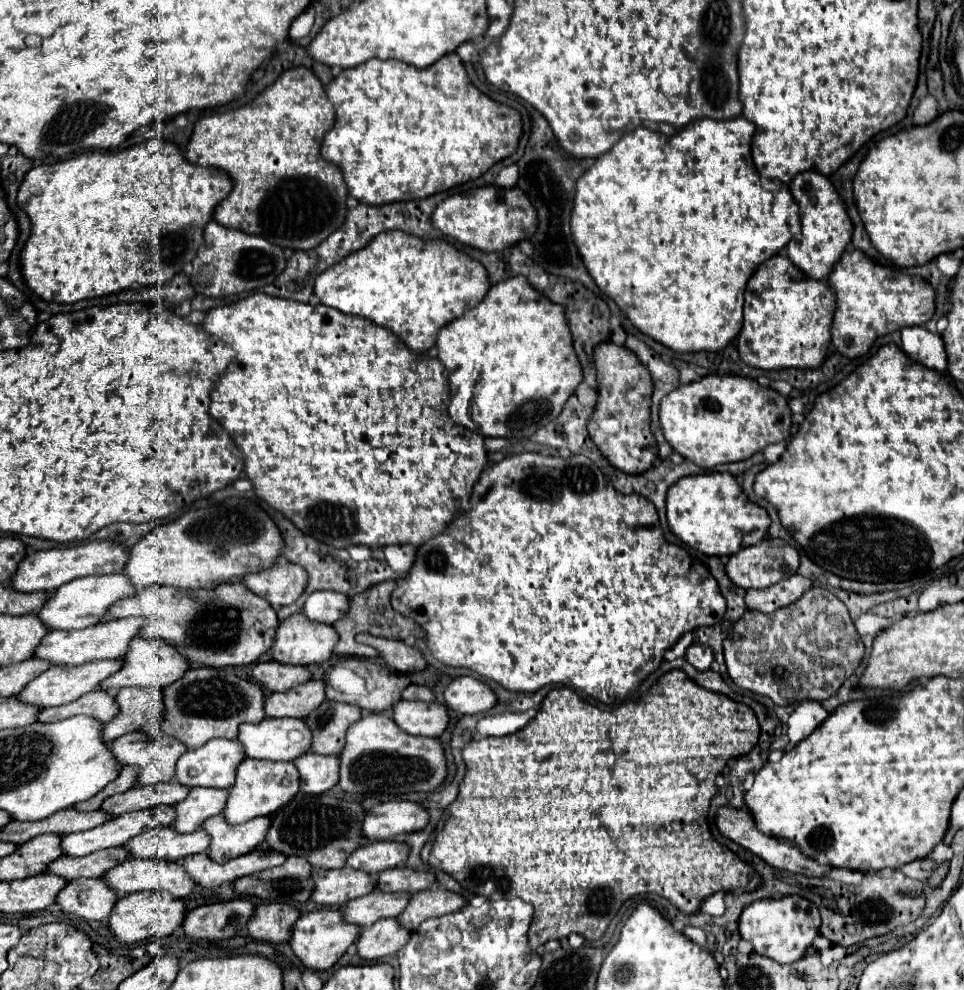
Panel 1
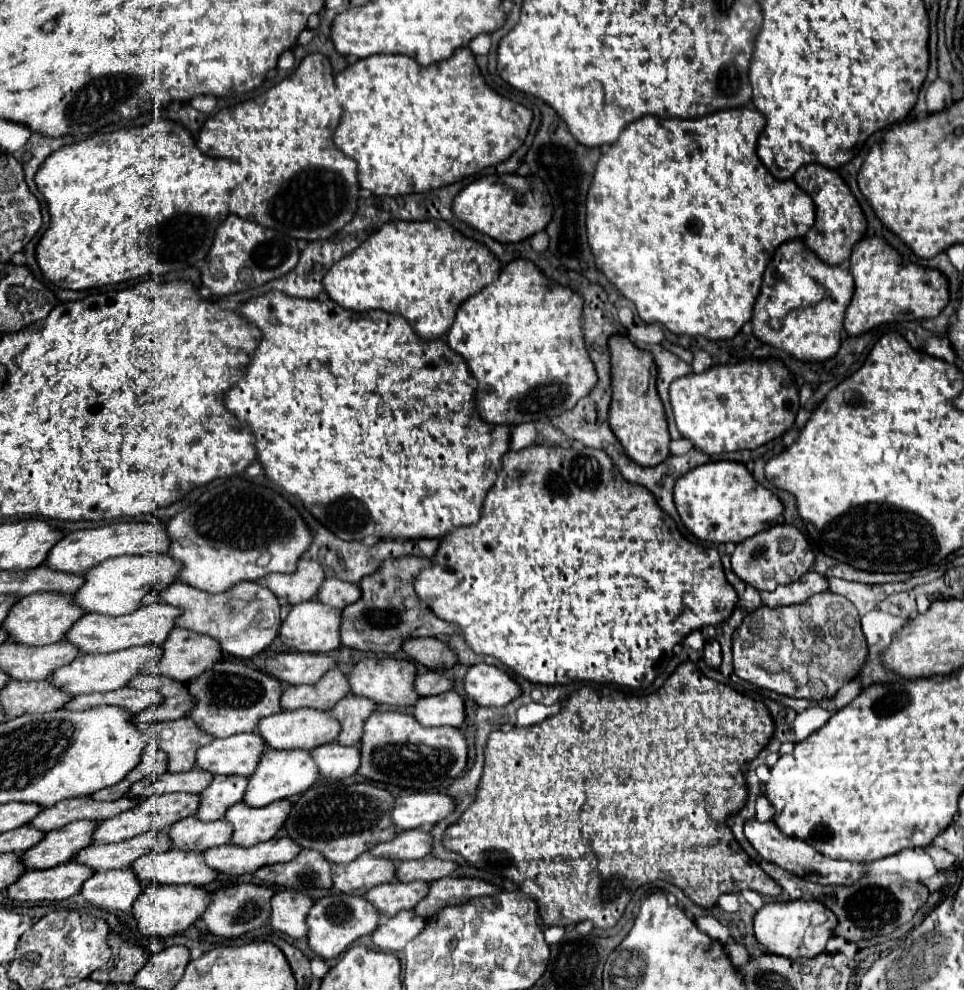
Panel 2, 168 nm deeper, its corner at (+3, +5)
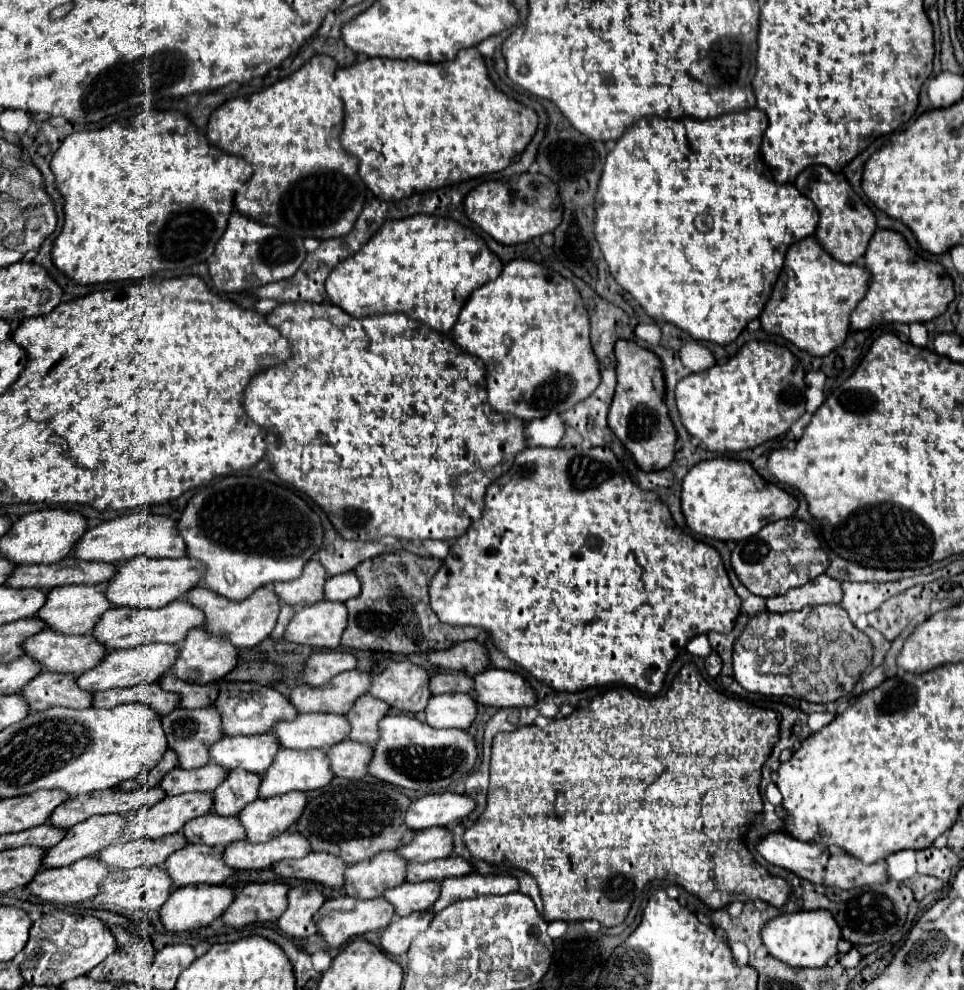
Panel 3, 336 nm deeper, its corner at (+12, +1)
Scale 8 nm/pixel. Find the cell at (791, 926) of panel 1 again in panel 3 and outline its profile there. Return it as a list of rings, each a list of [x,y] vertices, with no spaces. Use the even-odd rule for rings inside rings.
[[[800,910],[770,920],[762,930],[762,940],[774,958],[784,960],[794,968],[822,968],[830,958],[838,956],[838,942],[842,936],[840,926],[828,910]]]

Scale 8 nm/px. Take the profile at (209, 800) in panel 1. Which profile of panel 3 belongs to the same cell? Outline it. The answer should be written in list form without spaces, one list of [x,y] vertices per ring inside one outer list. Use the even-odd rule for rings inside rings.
[[[230,772],[228,778],[214,790],[214,812],[220,816],[238,816],[240,808],[254,802],[260,788],[260,774]]]

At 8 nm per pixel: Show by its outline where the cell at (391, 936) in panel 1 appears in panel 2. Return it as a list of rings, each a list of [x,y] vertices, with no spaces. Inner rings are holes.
[[[403,910],[403,912],[399,912],[399,914],[395,914],[393,918],[385,918],[385,920],[377,926],[377,930],[371,934],[371,940],[373,940],[373,944],[375,944],[379,950],[383,950],[383,952],[401,952],[401,950],[405,948],[405,944],[407,944],[409,940],[413,940],[413,938],[423,930],[423,926],[425,926],[425,920],[423,920],[421,916],[415,916],[411,910]]]

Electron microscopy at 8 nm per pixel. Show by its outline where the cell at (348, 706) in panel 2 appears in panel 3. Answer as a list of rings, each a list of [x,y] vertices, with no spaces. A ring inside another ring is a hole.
[[[364,694],[356,700],[354,708],[346,714],[352,726],[350,732],[350,740],[354,742],[364,742],[364,744],[376,744],[376,740],[380,738],[378,734],[378,722],[390,712],[390,706],[384,704],[382,700]]]

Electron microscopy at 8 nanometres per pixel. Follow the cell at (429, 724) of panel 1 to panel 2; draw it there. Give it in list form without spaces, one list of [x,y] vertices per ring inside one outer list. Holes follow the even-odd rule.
[[[445,692],[437,696],[419,698],[411,714],[423,726],[461,726],[465,718],[465,706],[457,692]]]

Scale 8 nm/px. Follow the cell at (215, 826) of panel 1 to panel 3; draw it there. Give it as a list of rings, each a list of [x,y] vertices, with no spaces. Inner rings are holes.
[[[292,792],[248,804],[238,814],[242,826],[246,828],[246,838],[250,842],[268,842],[276,838],[300,818],[306,802],[306,792]]]

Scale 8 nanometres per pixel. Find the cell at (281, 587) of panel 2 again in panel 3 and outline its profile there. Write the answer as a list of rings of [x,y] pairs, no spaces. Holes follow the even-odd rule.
[[[310,560],[304,566],[304,572],[298,580],[292,582],[276,582],[274,592],[280,596],[284,604],[290,606],[308,606],[316,604],[324,598],[324,582],[328,574],[318,560]]]

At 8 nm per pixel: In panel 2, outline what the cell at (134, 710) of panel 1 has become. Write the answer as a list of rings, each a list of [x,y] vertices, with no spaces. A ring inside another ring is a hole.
[[[139,674],[129,684],[129,688],[141,688],[141,690],[157,690],[163,694],[163,704],[147,708],[145,712],[133,714],[133,724],[153,724],[163,720],[177,720],[183,718],[185,712],[193,706],[193,698],[187,692],[187,686],[183,682],[157,676],[157,674]]]

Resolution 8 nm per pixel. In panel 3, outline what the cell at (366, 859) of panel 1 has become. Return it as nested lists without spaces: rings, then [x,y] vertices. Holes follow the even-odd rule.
[[[428,828],[416,834],[416,838],[406,844],[404,848],[398,848],[396,852],[400,856],[404,856],[408,862],[430,862],[430,860],[438,860],[438,858],[448,858],[454,850],[454,838],[452,832],[448,828]]]

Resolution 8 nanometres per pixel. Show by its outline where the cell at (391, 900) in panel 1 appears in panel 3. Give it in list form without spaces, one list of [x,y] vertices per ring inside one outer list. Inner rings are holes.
[[[404,882],[398,888],[386,890],[382,896],[396,908],[398,916],[408,916],[432,908],[436,896],[440,896],[440,882]]]

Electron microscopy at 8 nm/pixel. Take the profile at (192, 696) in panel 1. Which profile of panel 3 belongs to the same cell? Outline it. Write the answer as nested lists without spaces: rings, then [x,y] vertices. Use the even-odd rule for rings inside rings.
[[[220,682],[220,696],[214,706],[222,714],[222,730],[226,736],[272,732],[272,724],[280,720],[294,720],[298,716],[298,710],[286,696],[274,688],[254,682]]]

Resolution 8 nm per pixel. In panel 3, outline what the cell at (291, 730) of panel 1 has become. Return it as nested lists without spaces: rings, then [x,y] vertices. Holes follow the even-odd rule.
[[[298,714],[296,720],[278,722],[274,736],[282,748],[330,748],[348,738],[348,718],[342,714]]]

